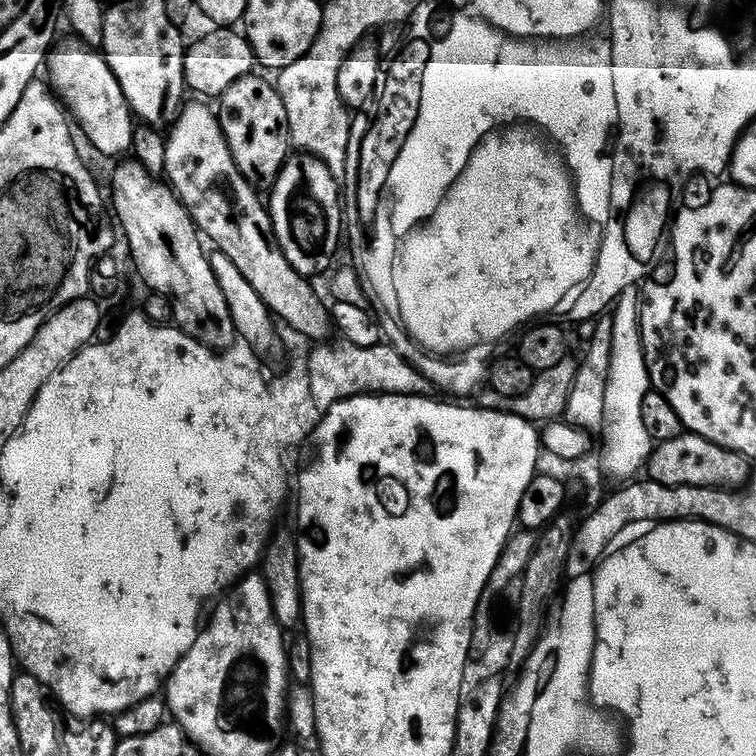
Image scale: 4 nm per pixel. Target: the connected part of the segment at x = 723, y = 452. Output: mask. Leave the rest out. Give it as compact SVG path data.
M681 434L673 440L657 443L648 457L646 472L649 472L651 483L677 488L717 488L719 490L740 490L749 483L748 457L731 452L728 448L718 446L701 436Z

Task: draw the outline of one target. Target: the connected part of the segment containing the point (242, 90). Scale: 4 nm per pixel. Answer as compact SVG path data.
M249 74L233 82L229 88L218 97L220 112L218 108L218 119L220 130L224 133L230 154L236 163L236 171L247 183L252 186L269 185L284 167L290 154L290 141L287 124L286 107L277 89L267 84L262 77L257 74Z

